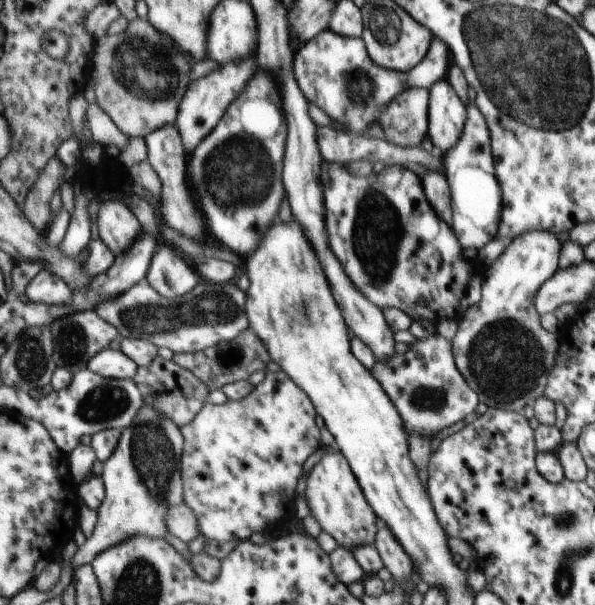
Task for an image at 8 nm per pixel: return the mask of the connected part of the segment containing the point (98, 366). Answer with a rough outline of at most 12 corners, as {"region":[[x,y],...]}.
{"region":[[122,350],[99,351],[87,368],[106,379],[133,379],[137,365]]}

